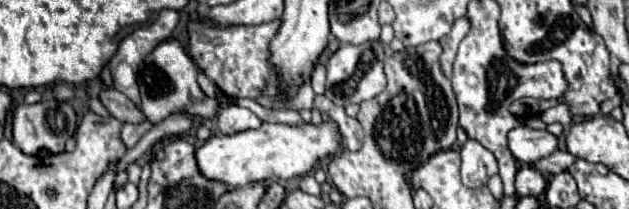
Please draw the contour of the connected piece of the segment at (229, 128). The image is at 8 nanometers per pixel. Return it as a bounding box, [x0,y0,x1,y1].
[218,105,262,135]

